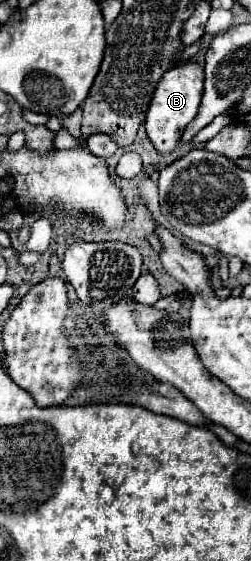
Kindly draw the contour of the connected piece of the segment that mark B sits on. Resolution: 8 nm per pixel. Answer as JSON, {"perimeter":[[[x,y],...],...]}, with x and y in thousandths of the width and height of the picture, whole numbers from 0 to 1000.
{"perimeter":[[[745,107],[745,111],[681,121],[681,128],[657,128],[649,143],[633,146],[633,157],[618,160],[618,171],[602,178],[602,193],[578,210],[586,242],[633,275],[697,271],[705,257],[721,253],[729,232],[785,207],[801,171],[809,171],[809,121],[777,107]]]}

